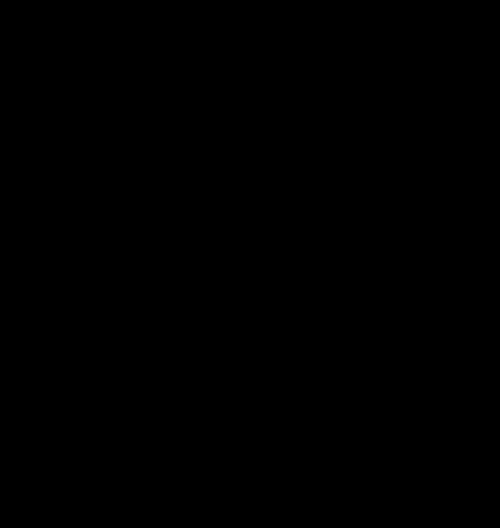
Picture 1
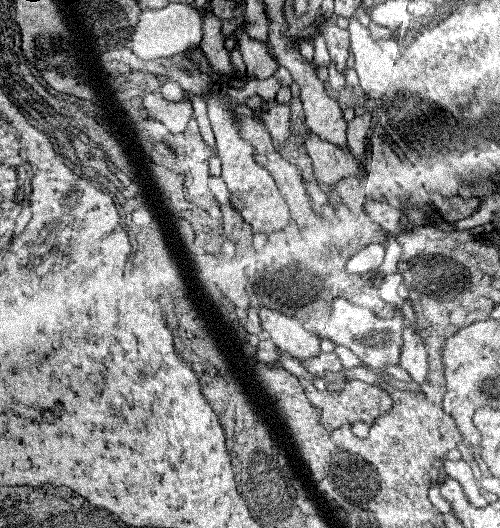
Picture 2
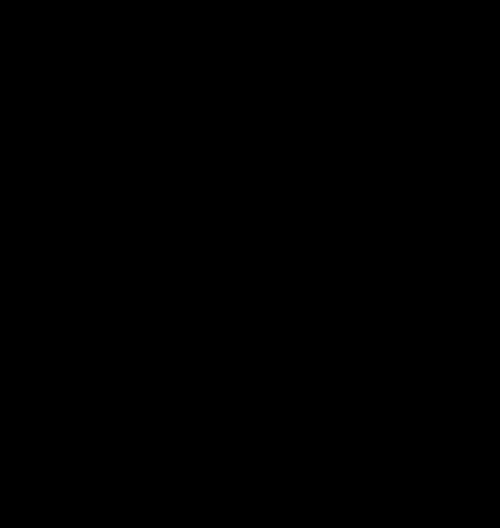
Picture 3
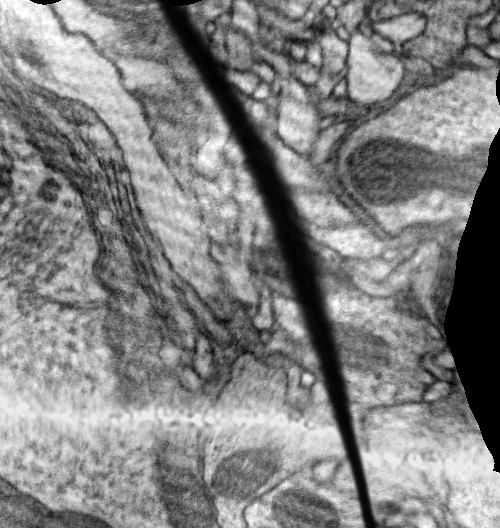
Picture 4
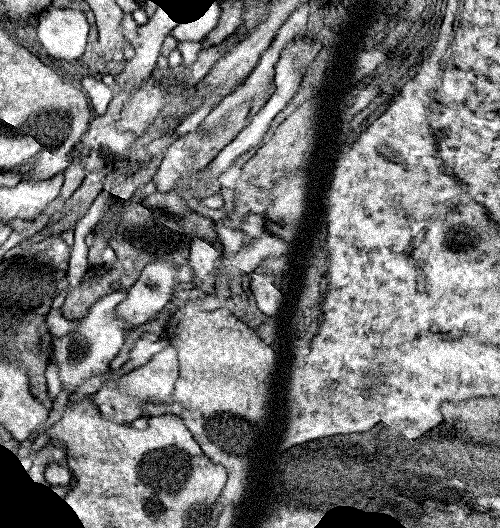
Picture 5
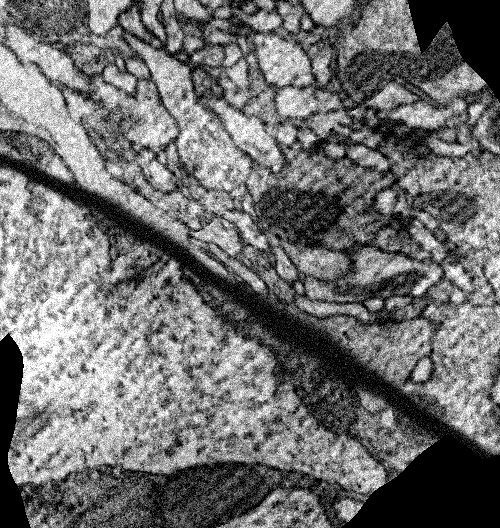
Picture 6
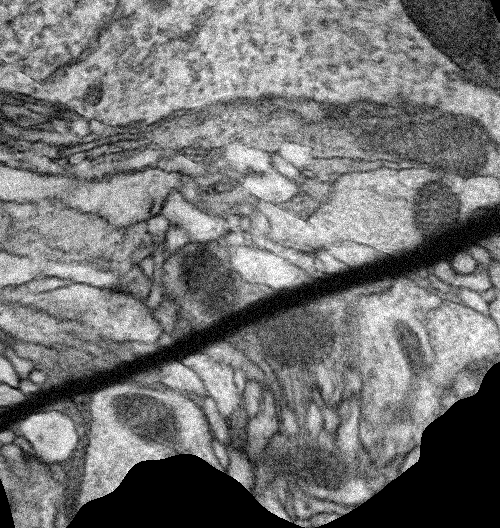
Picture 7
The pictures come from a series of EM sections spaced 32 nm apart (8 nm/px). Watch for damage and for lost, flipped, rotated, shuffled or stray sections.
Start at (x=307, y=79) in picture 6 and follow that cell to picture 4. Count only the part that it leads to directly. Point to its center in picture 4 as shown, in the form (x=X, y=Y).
(x=298, y=124)

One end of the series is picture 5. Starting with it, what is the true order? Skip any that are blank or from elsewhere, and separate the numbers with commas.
5, 7, 2, 4, 6

